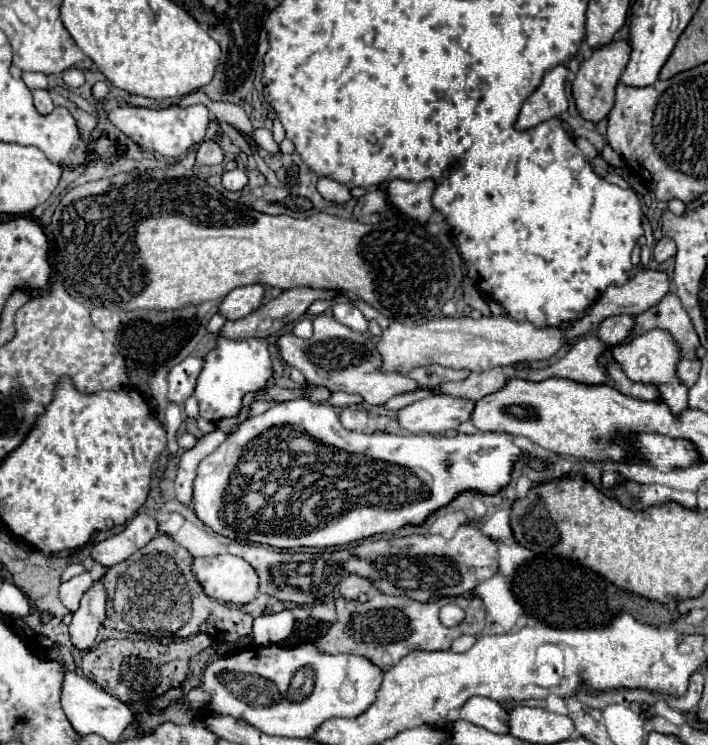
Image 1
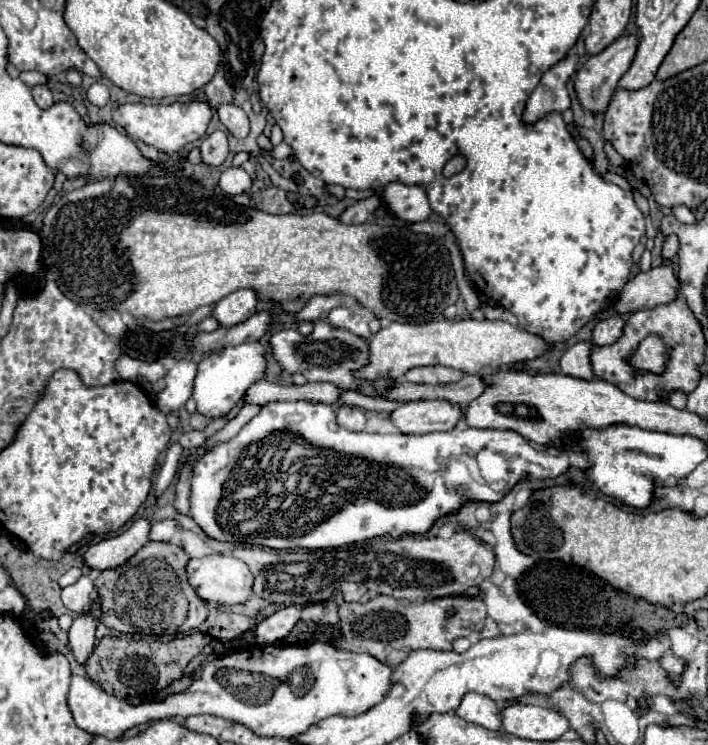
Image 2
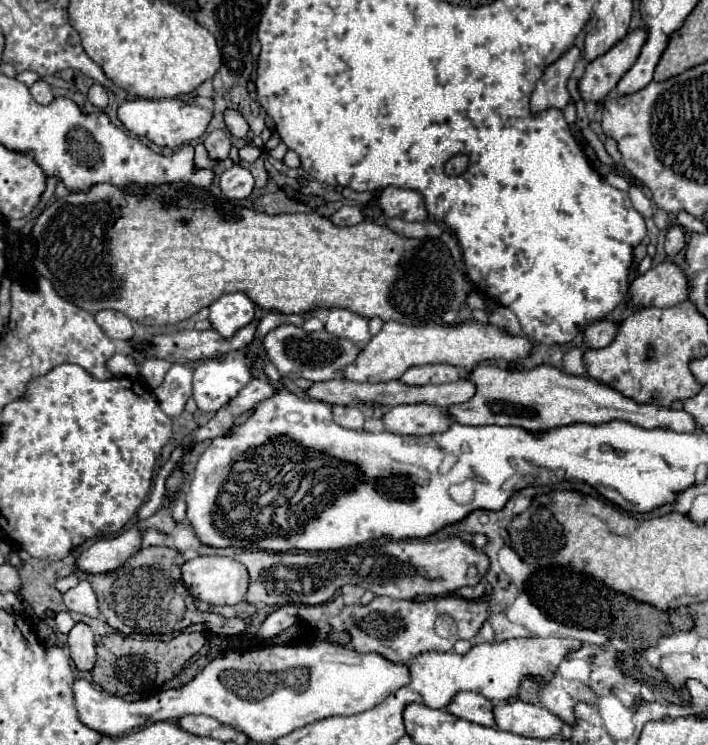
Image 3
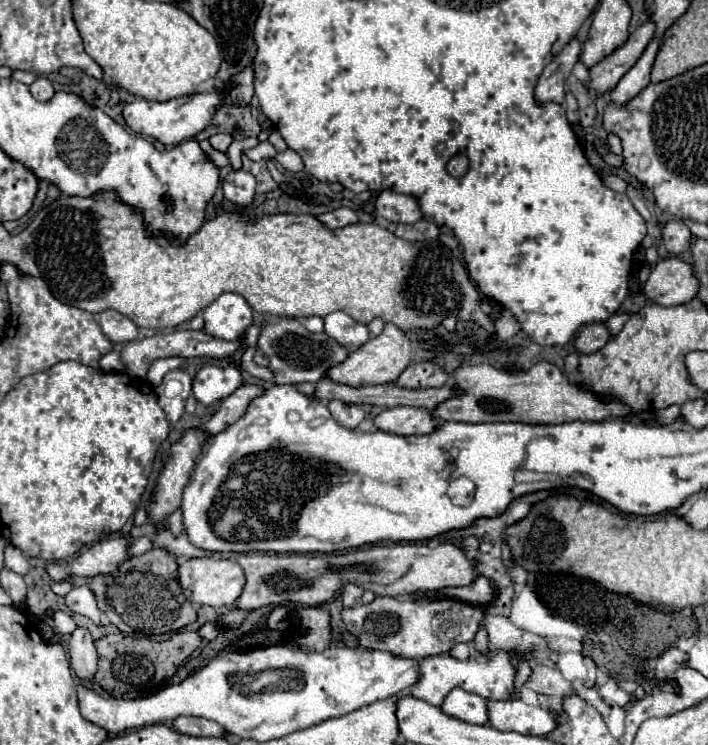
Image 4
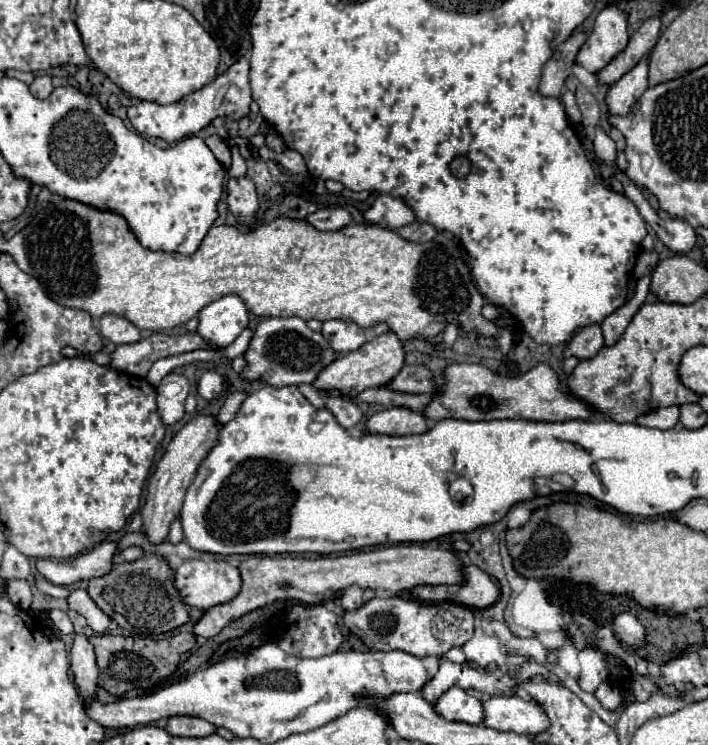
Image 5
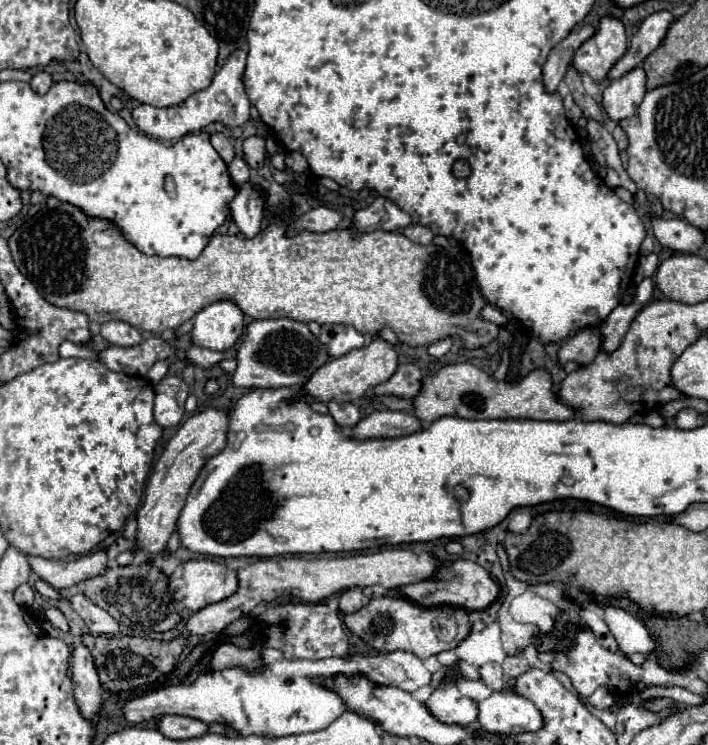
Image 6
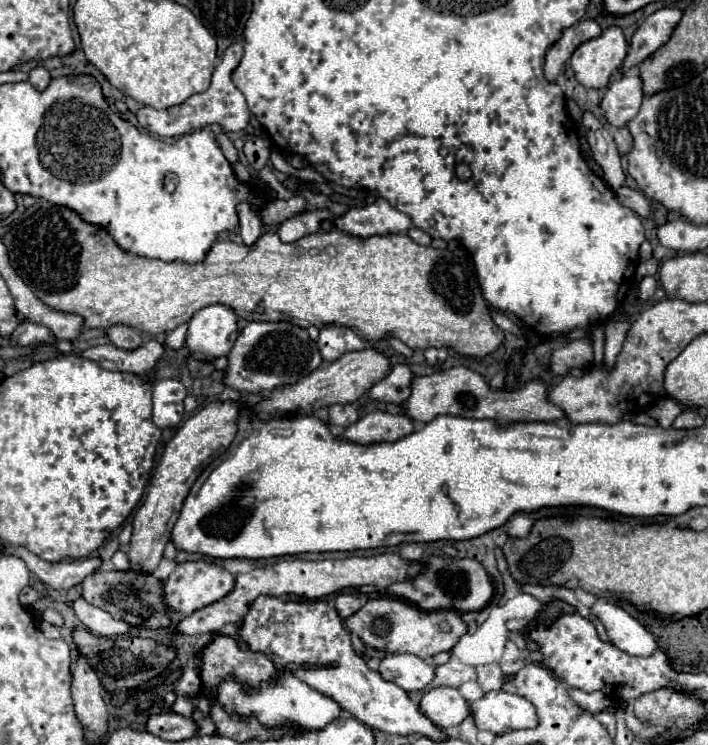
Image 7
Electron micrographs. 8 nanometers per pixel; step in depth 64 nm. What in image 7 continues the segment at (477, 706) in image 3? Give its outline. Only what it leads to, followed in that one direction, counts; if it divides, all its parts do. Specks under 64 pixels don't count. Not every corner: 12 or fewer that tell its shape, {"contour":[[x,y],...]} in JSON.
{"contour":[[438,686],[420,712],[438,728],[460,724],[470,712],[456,688]]}

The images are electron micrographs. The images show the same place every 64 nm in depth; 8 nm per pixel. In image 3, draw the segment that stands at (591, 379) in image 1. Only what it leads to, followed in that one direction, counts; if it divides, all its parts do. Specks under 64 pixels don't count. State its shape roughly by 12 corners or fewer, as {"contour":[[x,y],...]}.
{"contour":[[582,348],[564,354],[564,370],[574,376],[586,374]]}

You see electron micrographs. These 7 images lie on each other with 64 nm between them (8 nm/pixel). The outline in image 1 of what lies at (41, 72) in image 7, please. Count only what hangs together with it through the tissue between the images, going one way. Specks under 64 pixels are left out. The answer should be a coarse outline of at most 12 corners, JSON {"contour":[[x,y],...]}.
{"contour":[[34,90],[34,106],[40,114],[54,110],[48,90]]}

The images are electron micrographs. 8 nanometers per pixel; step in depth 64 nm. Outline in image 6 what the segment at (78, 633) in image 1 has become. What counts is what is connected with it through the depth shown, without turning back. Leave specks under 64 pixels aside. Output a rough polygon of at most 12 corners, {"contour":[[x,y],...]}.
{"contour":[[90,650],[72,656],[72,686],[80,714],[94,722],[102,686]]}

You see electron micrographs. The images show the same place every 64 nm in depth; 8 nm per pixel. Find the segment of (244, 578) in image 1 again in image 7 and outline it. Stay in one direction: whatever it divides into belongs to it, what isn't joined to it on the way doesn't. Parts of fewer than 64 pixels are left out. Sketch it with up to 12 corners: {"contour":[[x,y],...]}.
{"contour":[[182,562],[164,584],[164,602],[184,616],[234,588],[212,562]]}

